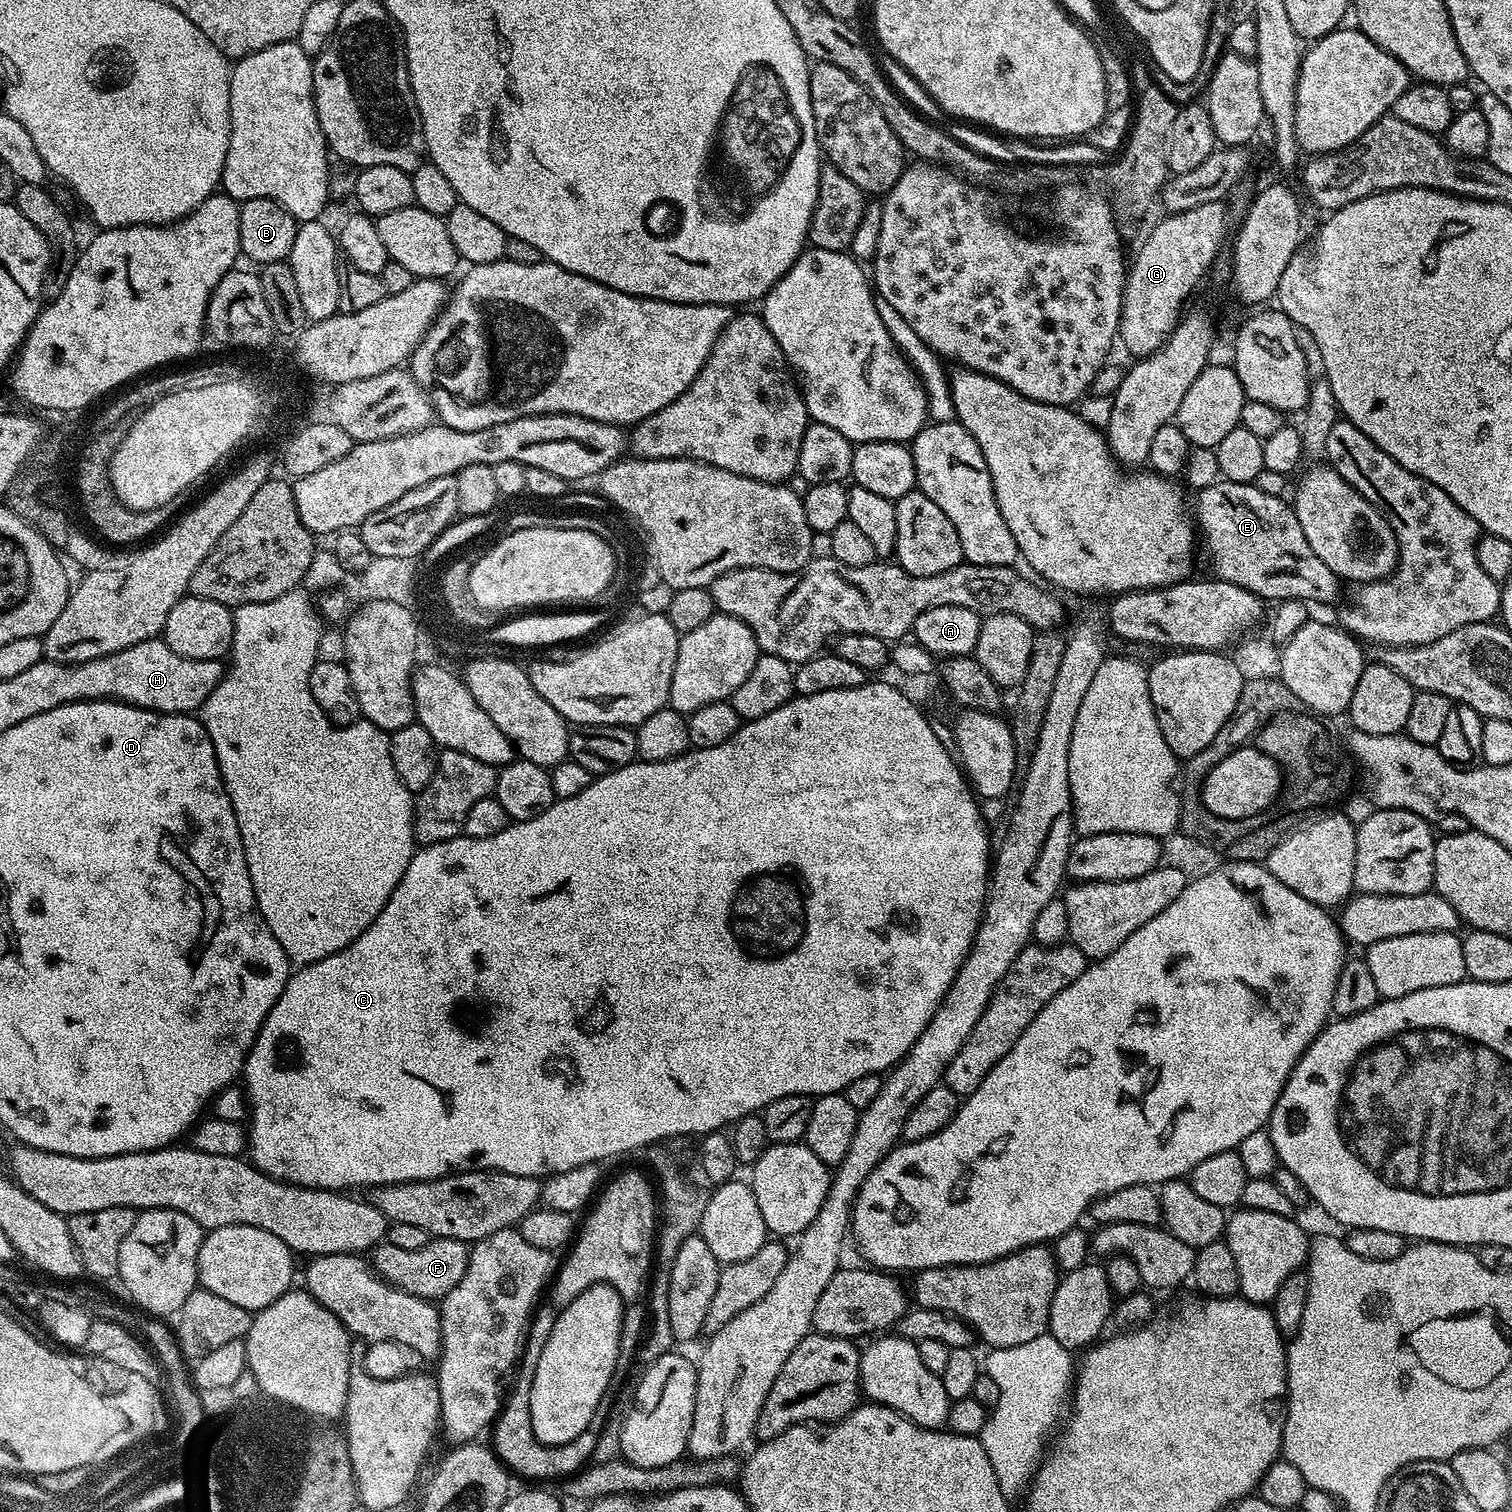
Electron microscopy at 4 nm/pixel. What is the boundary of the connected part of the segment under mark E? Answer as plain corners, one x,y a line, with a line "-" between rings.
1223,478
1216,481
1215,484
1206,486
1199,489
1195,493
1196,504
1194,500
1194,520
1198,525
1199,535
1202,540
1208,543
1208,560
1212,563
1215,579
1225,580
1226,582
1234,582
1234,586
1242,586
1242,590
1250,590
1255,596
1260,597
1265,602
1279,602
1282,600
1303,600
1309,605
1315,606
1315,604
1332,604
1340,596
1340,586
1342,586
1342,580
1336,576
1333,570
1330,570
1329,566
1326,566
1325,562
1322,562
1318,555
1314,554
1306,537
1302,532
1301,523
1298,522
1298,518
1295,516
1295,510
1293,505
1289,503
1287,499
1275,496
1274,494
1265,494
1264,491
1258,490
1255,483
1243,484
1242,482
1230,482

